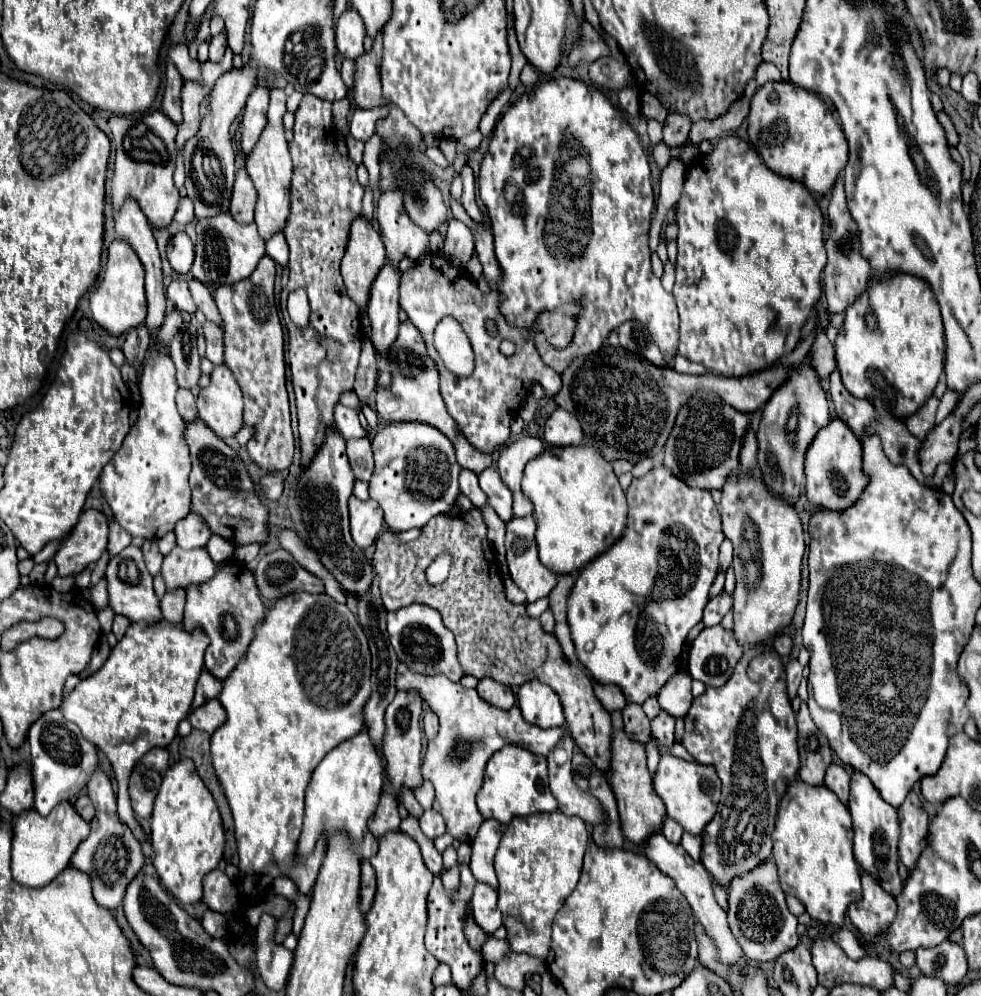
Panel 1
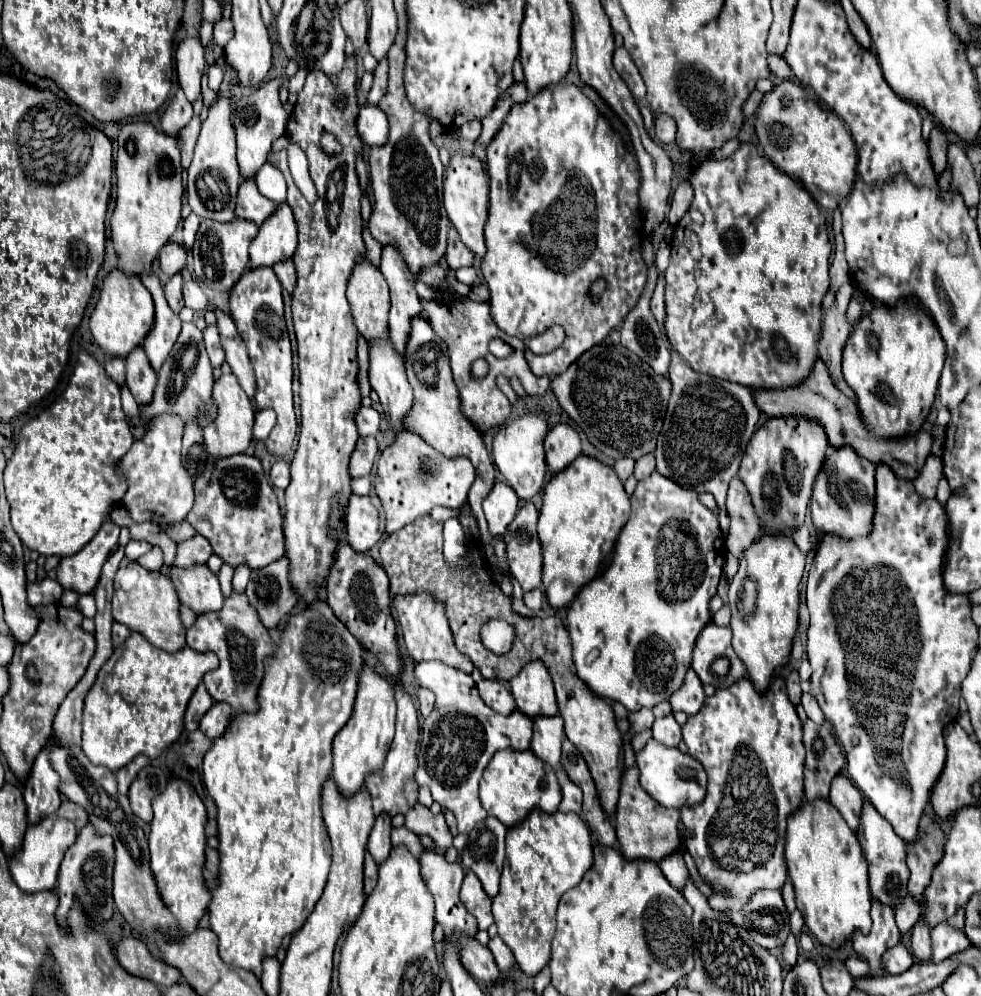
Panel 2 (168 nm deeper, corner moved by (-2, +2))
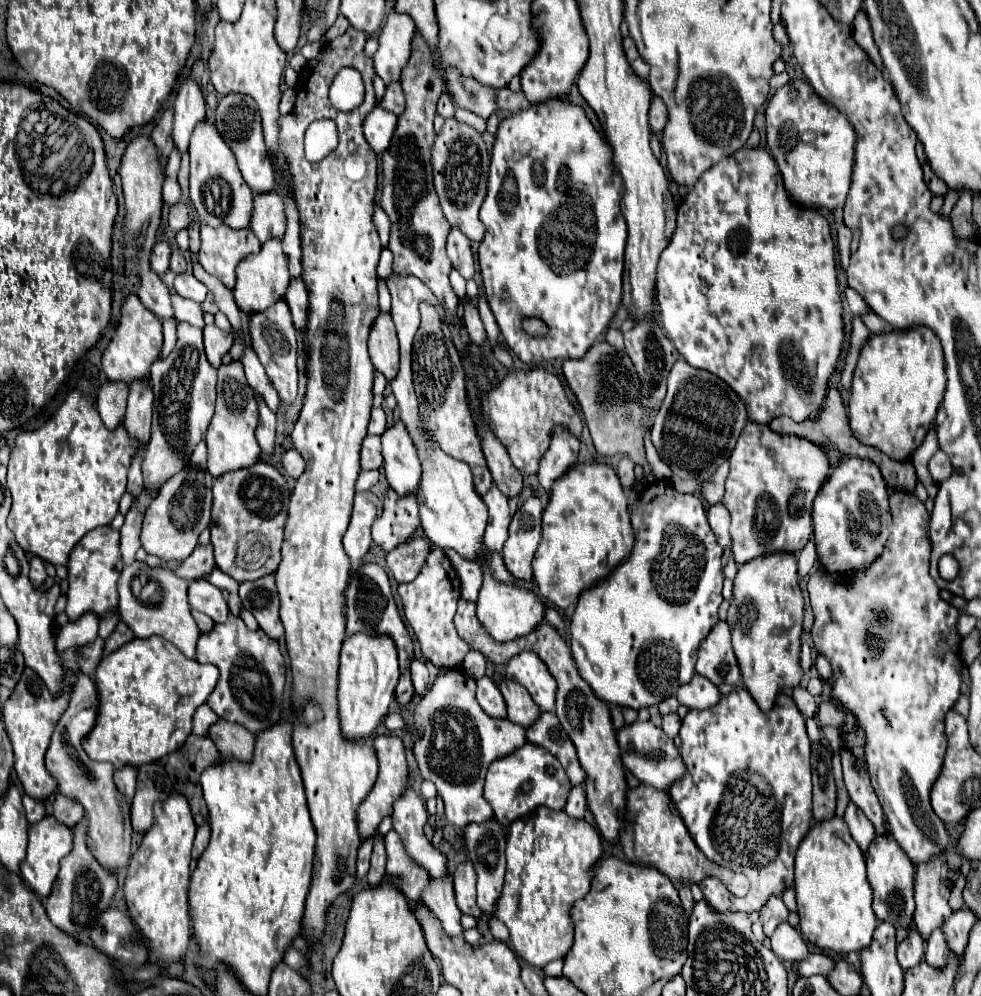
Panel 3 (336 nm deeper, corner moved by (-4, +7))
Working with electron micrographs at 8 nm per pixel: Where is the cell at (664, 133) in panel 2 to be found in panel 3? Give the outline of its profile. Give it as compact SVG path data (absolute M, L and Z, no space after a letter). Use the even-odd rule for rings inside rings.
M655 96L653 102L651 102L651 110L649 110L651 128L653 128L657 134L661 134L663 128L665 128L665 124L667 124L667 120L669 120L669 114L667 114L665 104L661 104L661 100Z

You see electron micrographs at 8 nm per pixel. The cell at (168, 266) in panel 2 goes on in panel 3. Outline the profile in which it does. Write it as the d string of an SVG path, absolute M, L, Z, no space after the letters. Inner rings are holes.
M161 240L153 246L153 252L151 252L151 270L157 272L159 276L165 274L169 270L169 258L171 258L171 246L169 242Z

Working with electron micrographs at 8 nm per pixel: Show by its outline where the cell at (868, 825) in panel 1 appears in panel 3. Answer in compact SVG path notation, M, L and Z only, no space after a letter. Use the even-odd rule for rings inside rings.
M875 836L871 846L865 852L867 860L867 872L869 872L869 882L873 888L873 910L879 920L891 922L895 928L899 926L911 926L913 920L913 876L915 876L915 866L901 852L899 844L891 836Z

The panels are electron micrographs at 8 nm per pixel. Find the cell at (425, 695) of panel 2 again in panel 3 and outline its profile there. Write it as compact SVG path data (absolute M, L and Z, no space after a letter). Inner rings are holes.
M413 658L413 664L411 664L411 678L413 678L413 686L415 686L417 696L423 696L423 694L427 692L427 684L429 684L429 670L427 670L425 662Z

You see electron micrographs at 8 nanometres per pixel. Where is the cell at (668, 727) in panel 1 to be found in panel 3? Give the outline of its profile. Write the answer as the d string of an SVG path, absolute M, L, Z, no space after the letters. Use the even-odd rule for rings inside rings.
M667 714L667 716L663 716L663 726L661 728L665 730L665 734L669 738L675 738L679 734L679 728L681 728L681 718L677 714Z

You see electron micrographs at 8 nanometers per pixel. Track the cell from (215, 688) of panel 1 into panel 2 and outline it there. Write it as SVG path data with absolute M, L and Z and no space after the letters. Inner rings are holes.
M201 683L199 689L195 691L193 699L189 701L189 707L187 707L187 713L185 713L185 729L195 731L199 727L199 721L201 721L203 713L207 713L211 709L211 705L213 705L213 699L207 693L205 685Z

